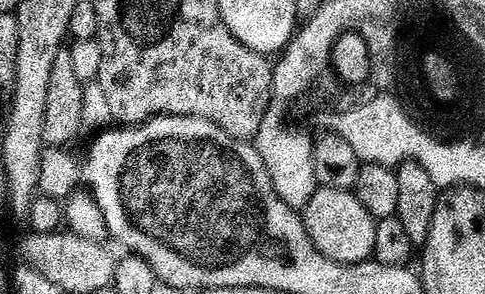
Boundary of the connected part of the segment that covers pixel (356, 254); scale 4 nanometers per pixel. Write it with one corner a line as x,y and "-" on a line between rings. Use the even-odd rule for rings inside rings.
319,187
307,206
302,208
301,218
307,238
311,240
316,251
338,263
365,263
372,258
375,249
373,243
373,227
371,231
370,212
367,206
355,195
354,190
342,191

